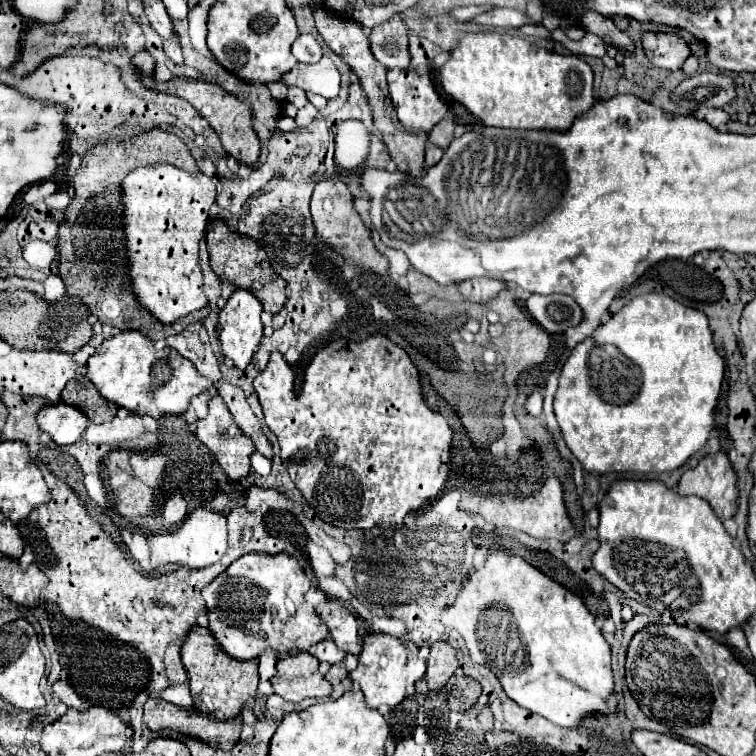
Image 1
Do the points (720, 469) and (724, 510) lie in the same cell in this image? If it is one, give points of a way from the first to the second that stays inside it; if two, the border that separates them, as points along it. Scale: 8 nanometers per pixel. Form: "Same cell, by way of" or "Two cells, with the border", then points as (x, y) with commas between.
Same cell, by way of (720, 501)

